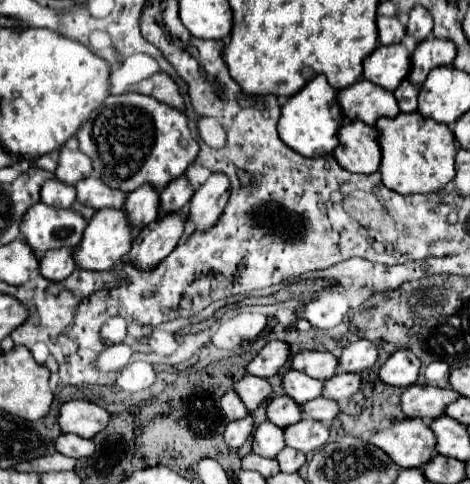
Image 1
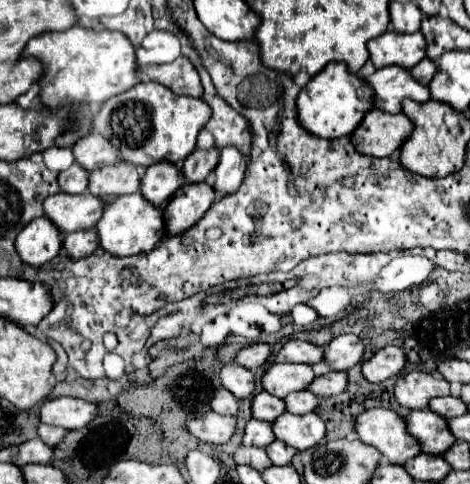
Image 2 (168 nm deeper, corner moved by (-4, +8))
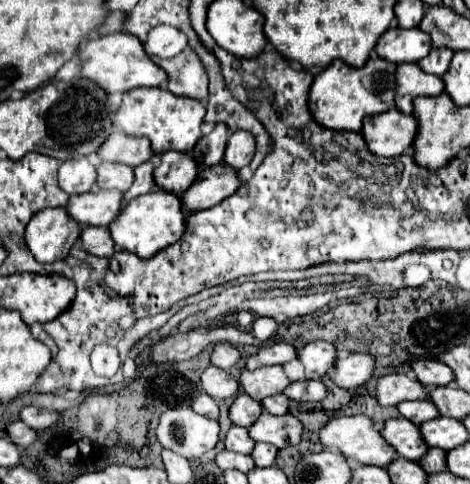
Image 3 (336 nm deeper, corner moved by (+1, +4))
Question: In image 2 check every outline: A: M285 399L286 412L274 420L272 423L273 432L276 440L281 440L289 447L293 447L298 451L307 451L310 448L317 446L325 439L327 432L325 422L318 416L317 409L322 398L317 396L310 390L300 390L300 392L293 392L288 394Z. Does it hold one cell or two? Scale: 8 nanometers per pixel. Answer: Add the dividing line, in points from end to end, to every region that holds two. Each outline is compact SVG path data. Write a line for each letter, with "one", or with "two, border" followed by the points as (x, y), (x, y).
A: two, border (286, 411), (297, 414), (316, 412)

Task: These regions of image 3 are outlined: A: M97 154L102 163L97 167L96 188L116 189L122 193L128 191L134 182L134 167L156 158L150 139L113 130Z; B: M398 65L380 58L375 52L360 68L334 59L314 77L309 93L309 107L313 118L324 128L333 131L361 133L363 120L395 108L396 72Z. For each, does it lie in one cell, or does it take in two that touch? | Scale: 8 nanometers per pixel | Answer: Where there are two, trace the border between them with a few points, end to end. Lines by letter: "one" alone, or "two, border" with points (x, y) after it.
A: two, border (102, 161), (128, 163), (133, 167)
B: one

